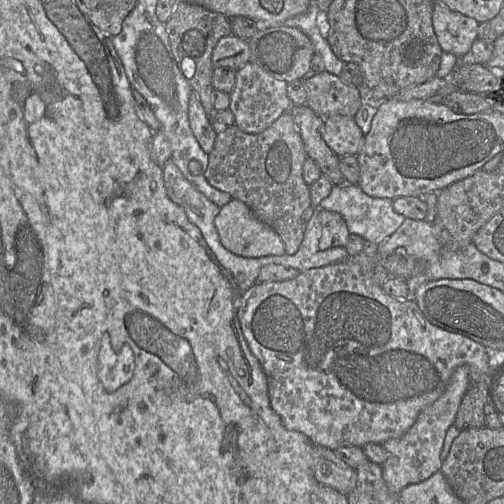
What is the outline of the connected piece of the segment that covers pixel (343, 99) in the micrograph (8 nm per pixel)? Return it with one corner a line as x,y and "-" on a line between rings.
326,70
304,79
304,83
307,90
306,105
322,118
331,115
354,117
363,104
358,87
345,83
339,76

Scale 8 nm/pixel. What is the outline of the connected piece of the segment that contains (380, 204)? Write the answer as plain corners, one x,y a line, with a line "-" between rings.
345,183
343,185
334,185
329,196
323,199
317,208
339,213
344,218
351,234
360,235
365,240
379,245
391,236
406,219
405,216
394,210
392,201
393,199
371,197
359,185

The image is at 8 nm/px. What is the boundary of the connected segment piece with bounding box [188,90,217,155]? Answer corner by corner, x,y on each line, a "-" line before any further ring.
192,90
189,99
188,117
191,130
206,154
214,148
217,132
196,93

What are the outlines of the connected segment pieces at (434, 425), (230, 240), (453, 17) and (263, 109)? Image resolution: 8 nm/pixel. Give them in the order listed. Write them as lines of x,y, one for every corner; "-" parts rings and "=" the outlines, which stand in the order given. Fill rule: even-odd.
461,365
453,372
444,393
419,414
410,429
401,437
387,440
382,444
388,453
387,460
381,465
383,478
392,492
400,494
406,486
422,482
441,470
441,452
446,433
454,424
469,387
469,366
=
232,200
221,207
214,220
222,245
233,254
243,257
280,256
286,253
280,236
268,225
261,222
242,201
=
434,2
432,23
442,50
458,57
468,55
478,38
480,23
476,19
451,10
441,2
=
247,62
236,71
236,82
229,94
229,109
235,117
235,125
245,133
257,134
271,126
292,107
287,96
287,82
276,79
258,65

